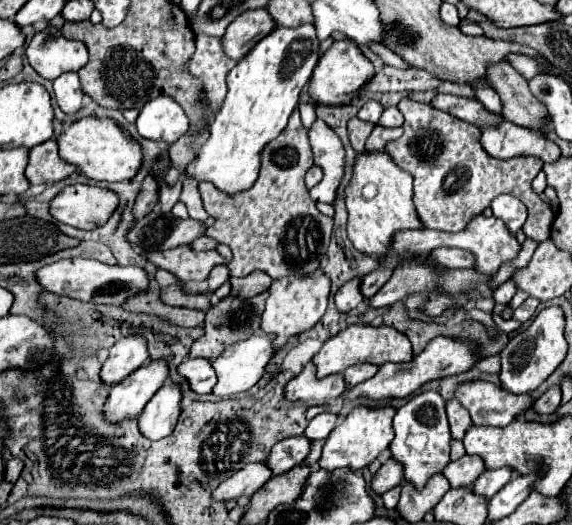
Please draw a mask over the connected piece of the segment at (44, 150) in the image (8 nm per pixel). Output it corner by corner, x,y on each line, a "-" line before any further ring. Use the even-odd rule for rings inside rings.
46,140
30,150
30,164
26,168
26,178
30,184
52,184
68,178
76,172
74,164
64,162
58,156
56,140

